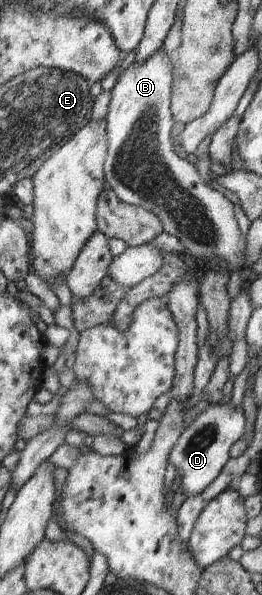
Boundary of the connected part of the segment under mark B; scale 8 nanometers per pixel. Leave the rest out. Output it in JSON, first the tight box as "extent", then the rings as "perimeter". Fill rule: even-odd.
{"extent":[104,48,246,271],"perimeter":[[[159,48],[157,53],[154,53],[150,58],[147,58],[144,62],[133,63],[132,65],[119,76],[116,81],[115,87],[111,91],[111,101],[108,107],[108,114],[106,117],[106,136],[108,143],[108,152],[104,163],[104,178],[105,185],[121,200],[129,205],[136,205],[145,208],[152,214],[155,214],[159,221],[162,223],[162,228],[164,233],[173,236],[176,240],[181,242],[182,247],[186,249],[185,256],[192,258],[192,263],[197,266],[202,267],[208,265],[209,262],[213,260],[221,260],[226,263],[227,269],[229,271],[239,267],[244,266],[244,249],[246,246],[246,234],[241,233],[239,229],[238,222],[235,217],[234,206],[231,200],[224,196],[221,192],[213,190],[206,182],[200,178],[198,170],[195,164],[189,163],[185,158],[179,158],[175,153],[172,146],[171,129],[173,128],[174,121],[172,118],[172,111],[170,110],[170,101],[172,98],[172,62],[170,61],[171,54],[167,54],[164,48]]]}

